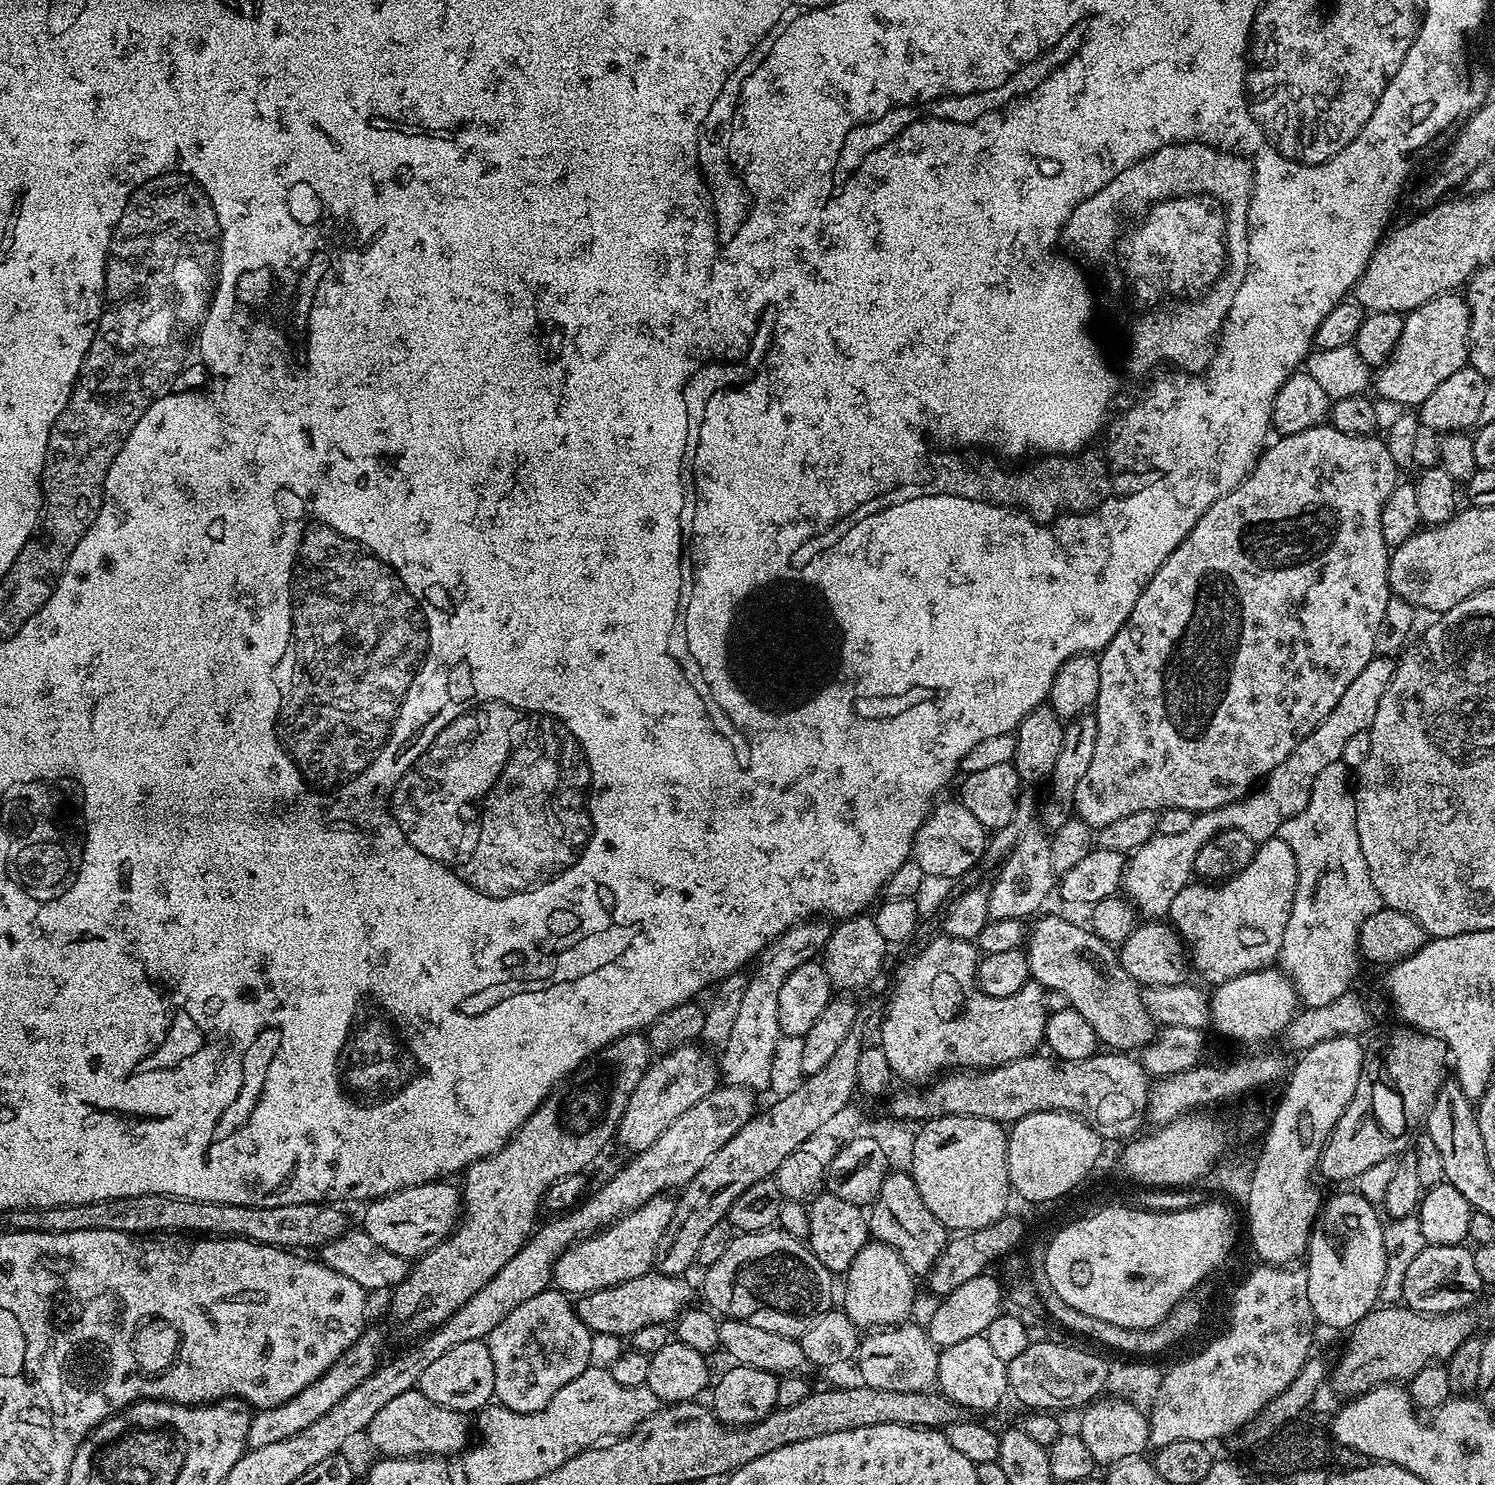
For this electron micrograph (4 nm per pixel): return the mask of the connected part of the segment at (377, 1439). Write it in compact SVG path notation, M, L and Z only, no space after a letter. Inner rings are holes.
M413 1390L406 1394L398 1394L378 1414L374 1414L374 1422L366 1429L366 1437L384 1458L407 1458L410 1456L435 1456L449 1458L457 1452L463 1453L469 1447L468 1420L465 1413L450 1410L446 1406L438 1406L430 1402L419 1392Z

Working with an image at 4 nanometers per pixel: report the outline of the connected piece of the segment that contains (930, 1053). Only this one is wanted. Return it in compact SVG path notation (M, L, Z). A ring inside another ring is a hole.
M943 934L937 935L937 940L932 940L912 961L909 962L908 968L904 968L900 972L900 977L896 980L896 985L892 988L892 997L888 1000L888 1009L882 1012L882 1019L878 1029L879 1048L886 1054L886 1062L890 1062L893 1077L900 1076L912 1086L920 1086L925 1082L931 1081L933 1078L939 1077L941 1074L947 1073L949 1070L987 1070L997 1068L1003 1064L1014 1062L1018 1058L1026 1058L1033 1055L1037 1051L1036 1048L1045 1043L1044 1027L1050 1015L1049 1009L1044 1009L1044 996L1046 997L1046 989L1034 979L1029 979L1026 986L1022 986L1022 990L1018 990L1018 994L1010 994L1010 998L994 998L986 994L980 989L980 983L976 980L976 966L978 963L978 949L970 940L958 940L950 938Z

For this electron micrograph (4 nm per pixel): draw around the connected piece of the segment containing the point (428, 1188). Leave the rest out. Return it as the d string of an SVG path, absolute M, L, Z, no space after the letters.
M433 1182L409 1188L399 1188L388 1196L371 1201L364 1212L362 1231L374 1238L378 1246L405 1258L425 1256L453 1235L462 1216L462 1192L452 1182Z

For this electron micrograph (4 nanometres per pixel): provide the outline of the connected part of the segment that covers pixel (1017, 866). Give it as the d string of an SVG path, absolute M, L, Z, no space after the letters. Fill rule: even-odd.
M1040 826L1029 828L1000 865L996 875L996 881L990 884L988 891L989 917L993 920L1024 920L1028 916L1035 917L1058 884L1051 835Z

